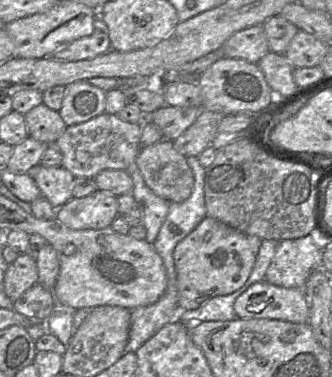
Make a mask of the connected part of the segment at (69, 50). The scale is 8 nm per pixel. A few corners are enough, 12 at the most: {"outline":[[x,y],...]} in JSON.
{"outline":[[98,16],[91,35],[51,56],[57,60],[92,59],[111,49],[106,23]]}

